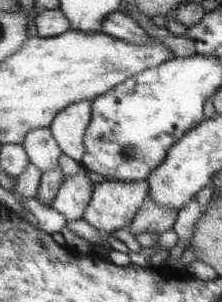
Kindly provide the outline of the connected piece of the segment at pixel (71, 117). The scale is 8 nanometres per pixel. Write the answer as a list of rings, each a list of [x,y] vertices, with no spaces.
[[[94,99],[71,103],[58,112],[53,118],[49,129],[57,141],[62,153],[71,159],[80,161],[85,153],[83,139],[91,119],[91,103]]]

